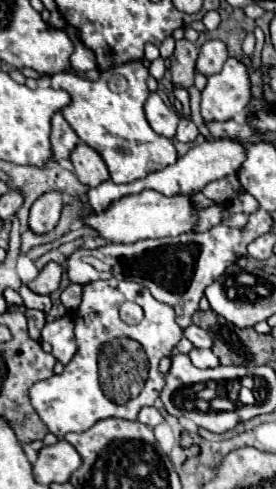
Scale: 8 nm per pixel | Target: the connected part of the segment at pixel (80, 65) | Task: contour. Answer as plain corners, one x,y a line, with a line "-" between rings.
78,43
70,57
70,63
78,73
86,73
86,71
96,69
96,55
84,43

